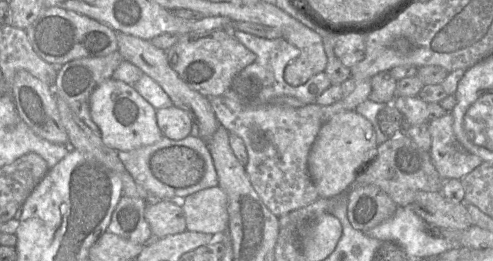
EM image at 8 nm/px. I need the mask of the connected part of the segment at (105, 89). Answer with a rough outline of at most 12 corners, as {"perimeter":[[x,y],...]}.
{"perimeter":[[113,77],[90,97],[104,144],[130,151],[161,140],[156,110]]}

